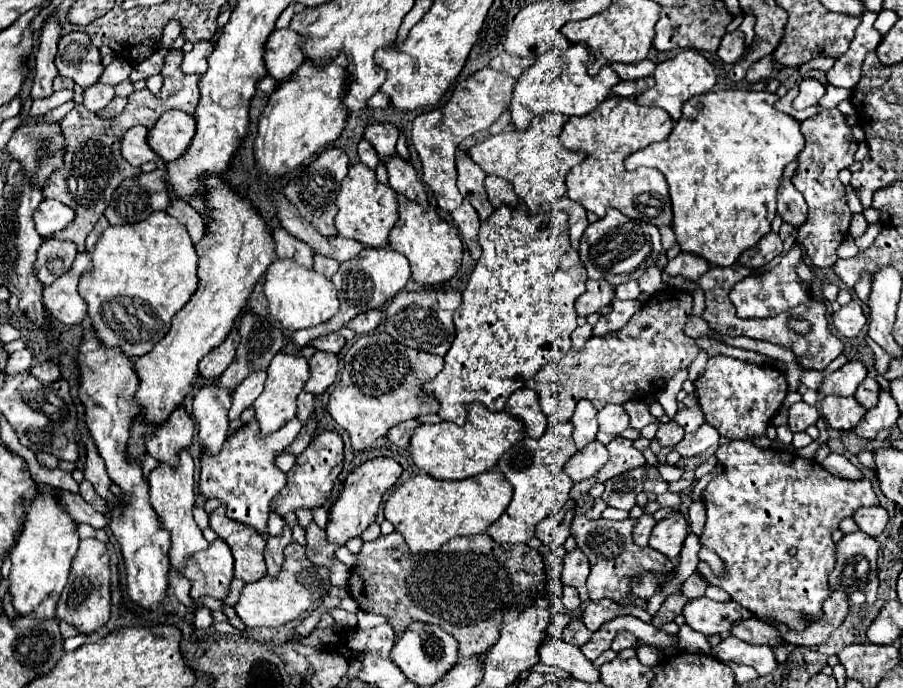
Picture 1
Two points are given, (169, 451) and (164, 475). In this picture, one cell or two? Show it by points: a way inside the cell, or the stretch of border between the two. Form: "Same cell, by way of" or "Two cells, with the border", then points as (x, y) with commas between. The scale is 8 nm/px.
Two cells, with the border (159, 463), (168, 464), (169, 466), (171, 466), (171, 468), (175, 469), (179, 465), (179, 454), (183, 450), (188, 450)

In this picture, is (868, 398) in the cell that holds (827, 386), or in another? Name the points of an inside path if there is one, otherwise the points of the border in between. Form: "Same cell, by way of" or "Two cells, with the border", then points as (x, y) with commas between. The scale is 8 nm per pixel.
Two cells, with the border (854, 397), (857, 388), (863, 383), (863, 380), (866, 380), (868, 378), (869, 375)

